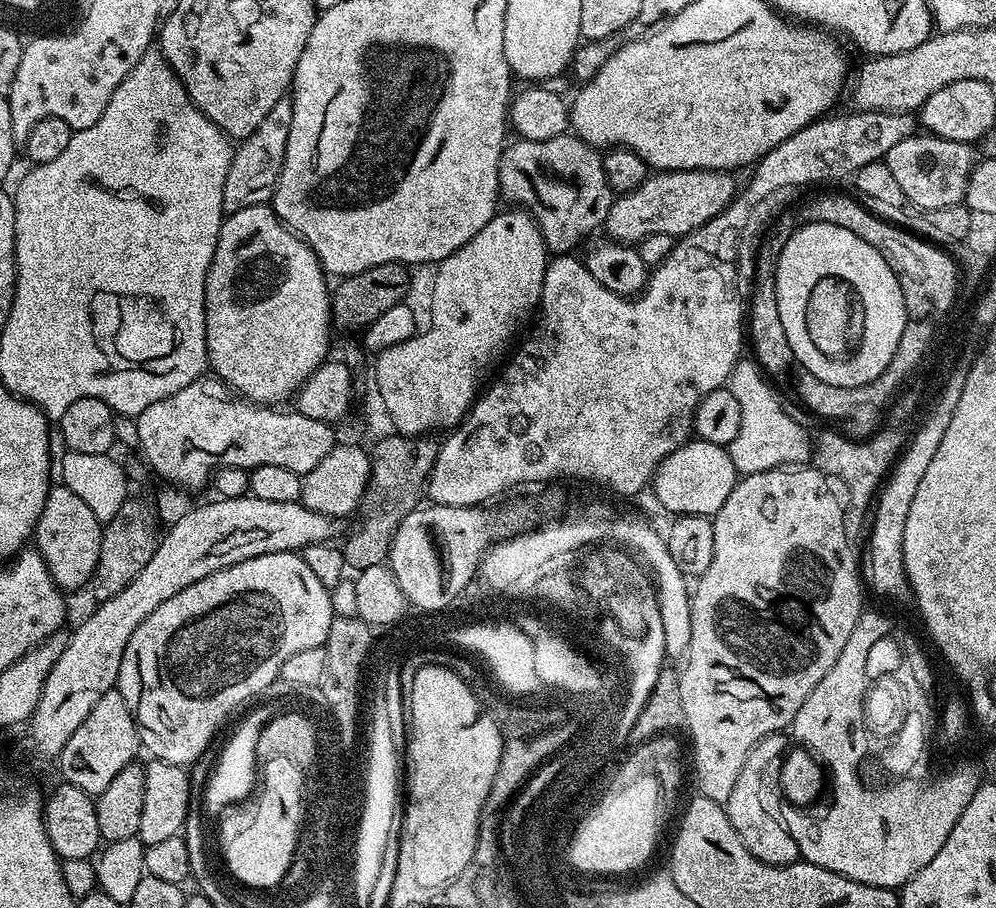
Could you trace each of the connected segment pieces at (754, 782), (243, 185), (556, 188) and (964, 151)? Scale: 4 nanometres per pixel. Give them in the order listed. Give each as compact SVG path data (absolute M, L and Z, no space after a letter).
M775 732L762 738L746 754L738 778L727 800L723 801L724 813L728 815L730 826L734 826L736 837L744 843L746 850L763 864L783 866L797 863L801 859L798 842L788 832L787 823L776 813L772 800L768 797L768 771L781 759L782 753L789 747L790 740L784 732Z
M285 98L274 102L266 118L262 118L256 129L235 145L230 170L226 173L226 187L222 189L222 206L225 213L246 210L246 206L258 206L271 201L286 158L286 142L290 138L291 117L291 99Z
M565 134L546 138L545 140L513 139L500 154L499 195L509 200L512 206L522 206L523 210L533 217L540 228L544 244L549 253L568 254L576 248L595 228L603 225L614 199L612 187L608 185L604 157L597 149L584 143L575 134Z
M917 134L897 142L888 151L886 163L908 201L920 210L938 210L963 201L974 167L972 151L974 148L970 144L954 142L935 134Z

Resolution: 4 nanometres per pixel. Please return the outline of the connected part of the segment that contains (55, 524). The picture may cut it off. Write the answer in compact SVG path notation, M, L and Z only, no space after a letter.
M63 486L49 487L48 501L36 521L34 544L50 570L52 581L65 593L71 594L95 577L103 537L102 522L94 518L90 506L86 506L74 490Z

